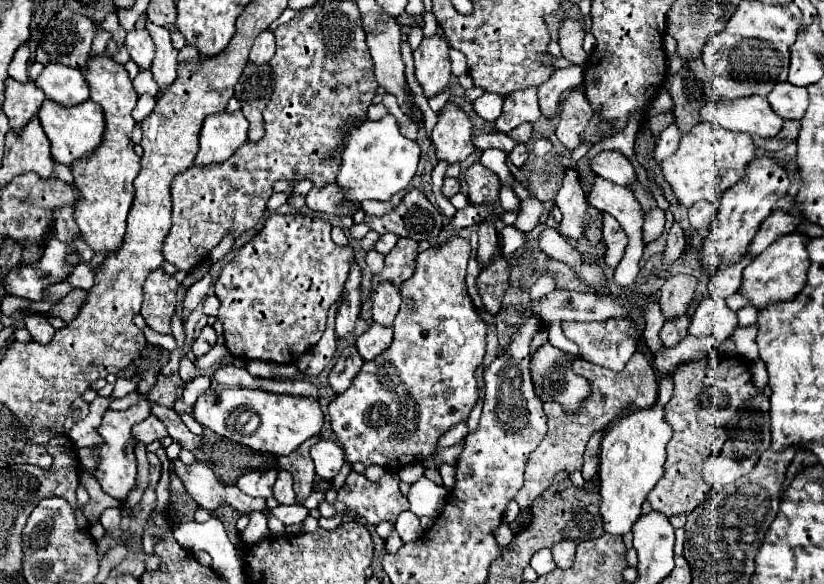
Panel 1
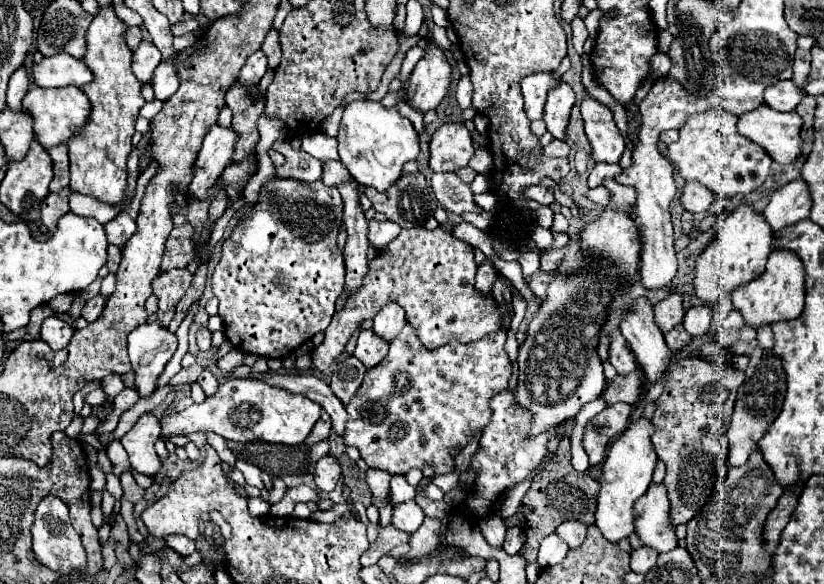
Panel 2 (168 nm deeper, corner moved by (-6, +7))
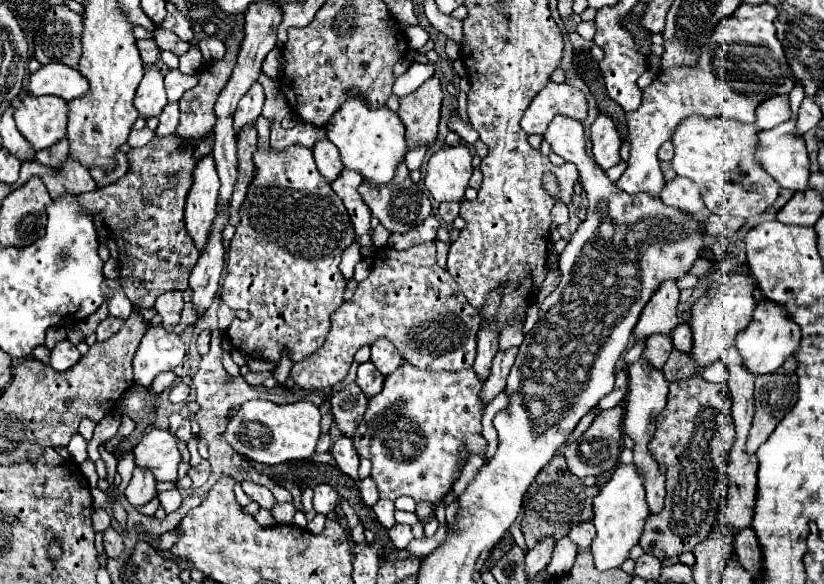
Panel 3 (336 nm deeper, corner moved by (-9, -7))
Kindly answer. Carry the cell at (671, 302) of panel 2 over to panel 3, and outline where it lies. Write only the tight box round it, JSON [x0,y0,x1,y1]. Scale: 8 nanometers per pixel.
[642,334,674,368]

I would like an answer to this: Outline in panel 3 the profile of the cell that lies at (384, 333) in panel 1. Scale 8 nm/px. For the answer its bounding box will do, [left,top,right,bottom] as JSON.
[356,360,384,398]

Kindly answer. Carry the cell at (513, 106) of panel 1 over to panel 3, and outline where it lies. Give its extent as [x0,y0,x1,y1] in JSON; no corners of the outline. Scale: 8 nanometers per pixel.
[520,82,588,134]

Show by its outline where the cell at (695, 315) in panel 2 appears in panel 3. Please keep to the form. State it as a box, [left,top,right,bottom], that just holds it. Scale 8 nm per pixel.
[672,324,692,352]

